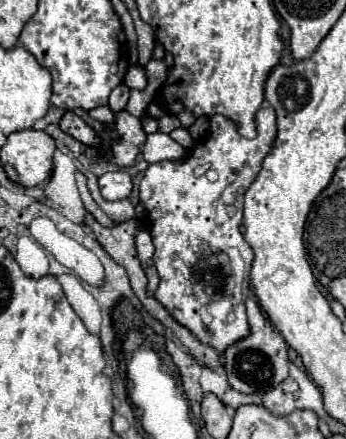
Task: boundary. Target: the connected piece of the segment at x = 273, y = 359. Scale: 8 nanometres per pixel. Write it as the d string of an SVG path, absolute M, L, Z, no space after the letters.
M254 296L246 298L246 312L248 312L248 324L250 334L232 346L224 350L224 372L228 376L228 382L234 390L244 394L264 394L266 390L272 390L288 376L288 344L282 338L282 334L270 324L266 314L260 310Z

